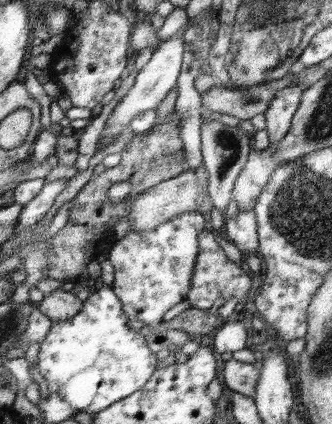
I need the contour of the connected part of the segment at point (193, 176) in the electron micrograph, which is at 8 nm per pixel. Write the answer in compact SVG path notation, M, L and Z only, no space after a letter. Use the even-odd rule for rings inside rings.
M203 168L180 174L178 177L160 182L157 186L150 188L140 194L132 205L131 212L127 215L134 223L131 232L146 233L158 229L161 225L166 225L174 218L181 217L183 213L202 212L204 215L211 213L213 208L212 199L209 192L209 175Z

